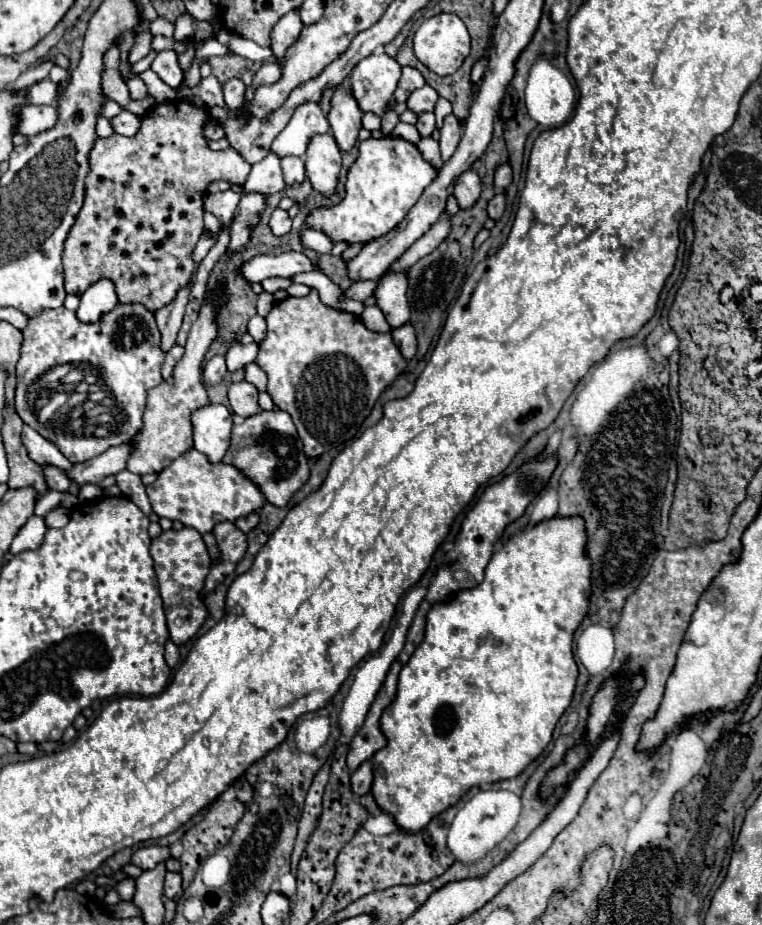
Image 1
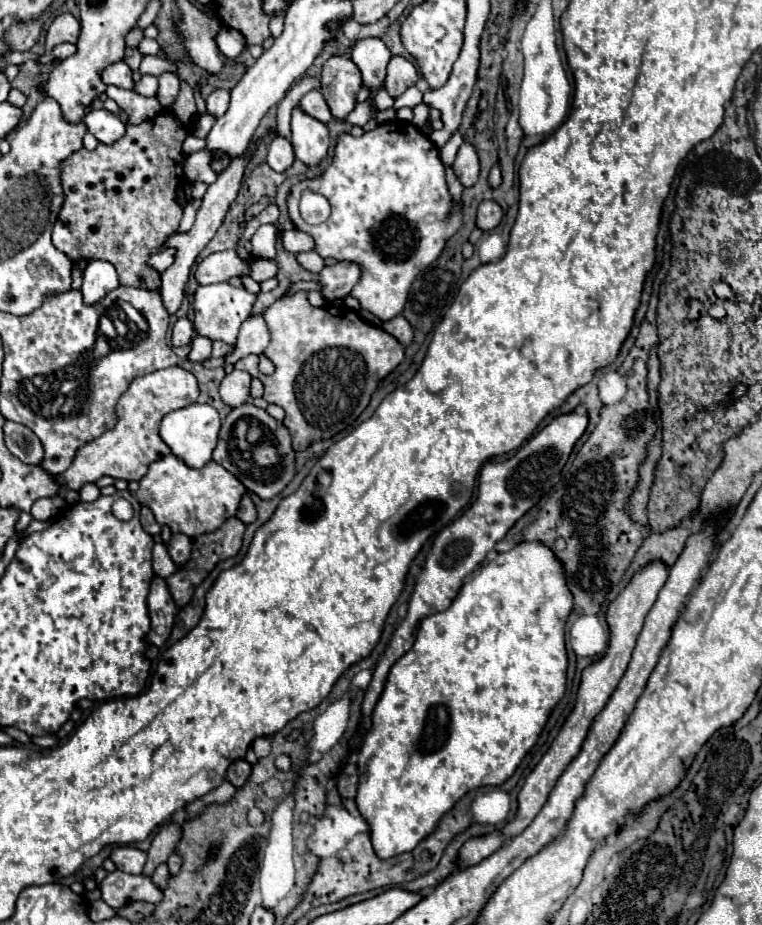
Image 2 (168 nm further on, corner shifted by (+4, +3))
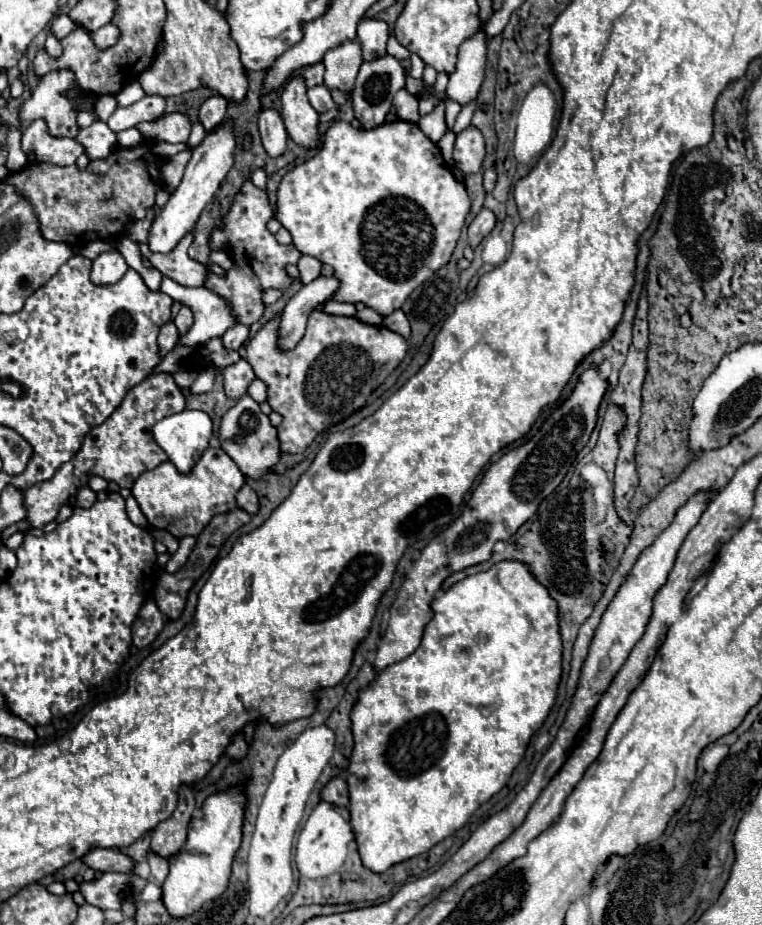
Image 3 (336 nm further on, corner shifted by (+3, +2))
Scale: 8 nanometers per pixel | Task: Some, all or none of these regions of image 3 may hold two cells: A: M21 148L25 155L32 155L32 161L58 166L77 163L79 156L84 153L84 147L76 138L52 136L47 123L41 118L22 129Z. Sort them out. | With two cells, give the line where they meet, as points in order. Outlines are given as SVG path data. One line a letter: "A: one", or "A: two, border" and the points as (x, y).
A: one

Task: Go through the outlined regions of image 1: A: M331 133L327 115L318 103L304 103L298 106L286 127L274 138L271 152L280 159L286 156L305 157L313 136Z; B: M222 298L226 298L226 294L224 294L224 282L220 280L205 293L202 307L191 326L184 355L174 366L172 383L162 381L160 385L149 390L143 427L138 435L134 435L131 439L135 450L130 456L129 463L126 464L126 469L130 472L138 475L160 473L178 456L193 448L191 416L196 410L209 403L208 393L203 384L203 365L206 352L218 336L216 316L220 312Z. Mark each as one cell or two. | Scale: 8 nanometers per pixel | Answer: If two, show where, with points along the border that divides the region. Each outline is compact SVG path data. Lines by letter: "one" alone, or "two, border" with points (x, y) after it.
A: one
B: one

